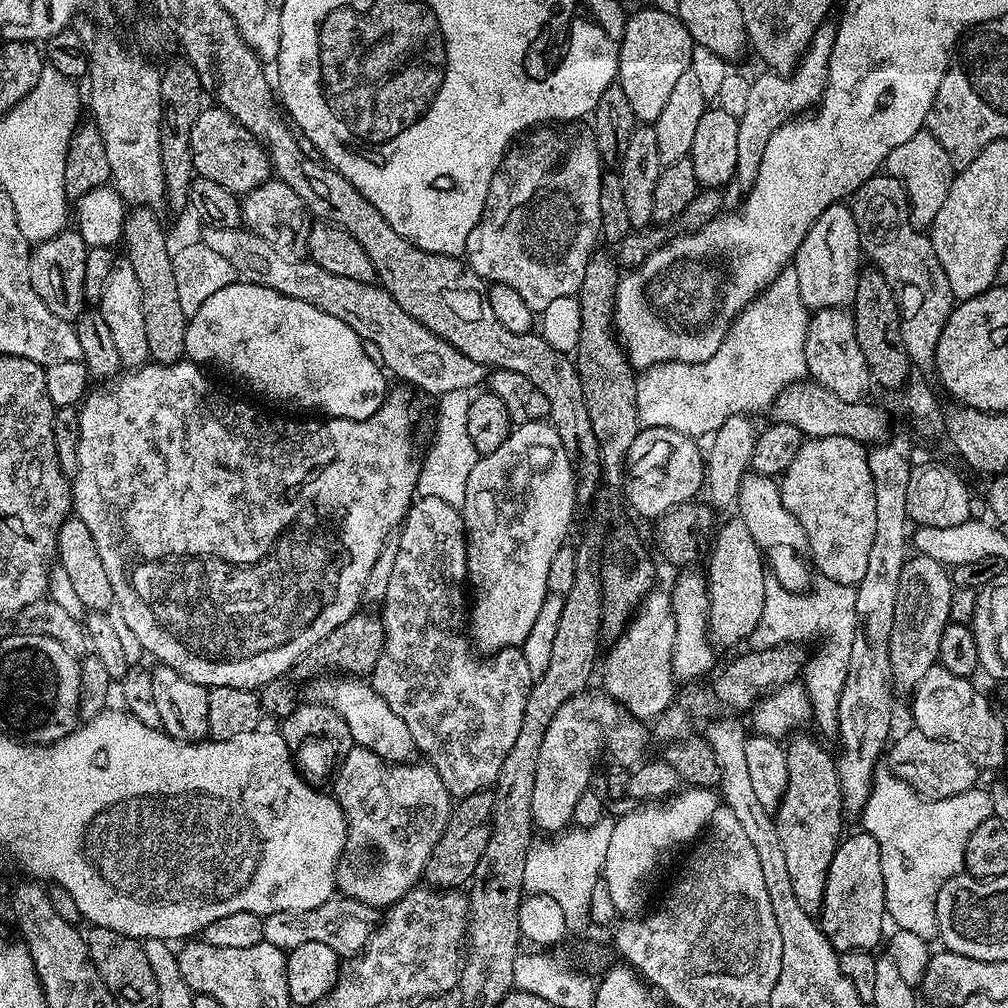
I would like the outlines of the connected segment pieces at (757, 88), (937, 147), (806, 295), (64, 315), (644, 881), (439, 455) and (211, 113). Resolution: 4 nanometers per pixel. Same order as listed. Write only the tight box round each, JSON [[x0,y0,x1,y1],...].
[[734,23,835,190],[886,130,954,230],[794,202,862,308],[28,230,89,322],[602,786,718,917],[416,390,478,509],[190,107,272,194]]

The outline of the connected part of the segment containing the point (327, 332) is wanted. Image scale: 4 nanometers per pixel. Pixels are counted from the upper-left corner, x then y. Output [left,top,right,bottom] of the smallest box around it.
[185,282,390,420]

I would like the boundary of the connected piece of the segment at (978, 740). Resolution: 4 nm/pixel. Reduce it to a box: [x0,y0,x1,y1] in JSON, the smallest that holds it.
[911,666,1004,769]

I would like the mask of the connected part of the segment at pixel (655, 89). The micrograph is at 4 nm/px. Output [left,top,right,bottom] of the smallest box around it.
[619,20,692,122]

